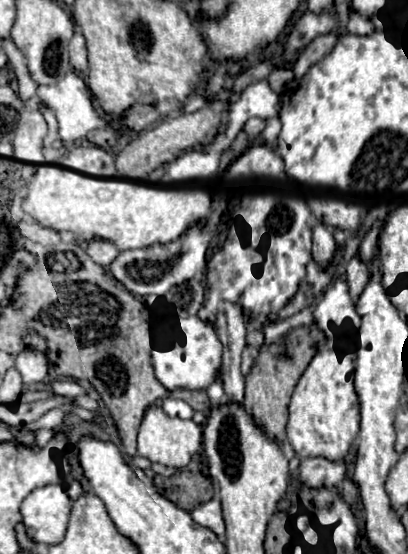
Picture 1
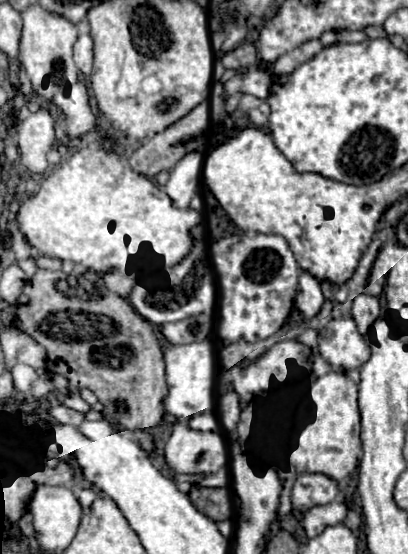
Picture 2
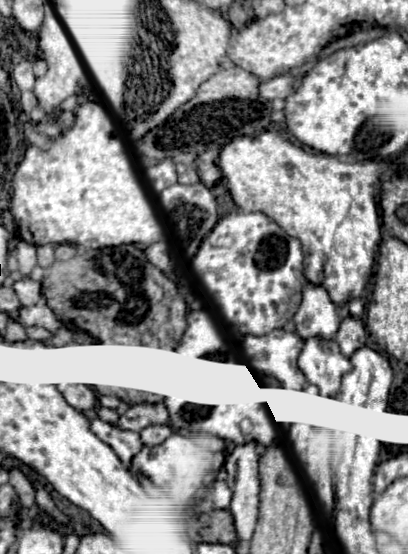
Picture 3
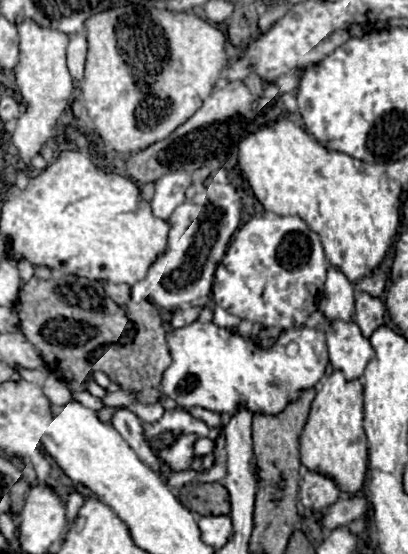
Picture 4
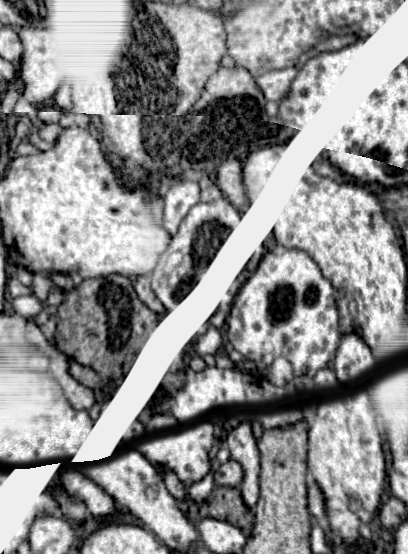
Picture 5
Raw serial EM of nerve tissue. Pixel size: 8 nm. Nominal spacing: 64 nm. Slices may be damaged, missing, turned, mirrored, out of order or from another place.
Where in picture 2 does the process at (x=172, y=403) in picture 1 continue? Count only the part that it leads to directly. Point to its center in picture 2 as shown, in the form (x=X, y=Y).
(x=206, y=422)

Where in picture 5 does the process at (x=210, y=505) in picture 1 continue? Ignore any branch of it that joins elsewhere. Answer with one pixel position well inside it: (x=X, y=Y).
(x=218, y=536)

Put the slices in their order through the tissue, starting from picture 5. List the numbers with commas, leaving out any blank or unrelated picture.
5, 3, 4, 2, 1

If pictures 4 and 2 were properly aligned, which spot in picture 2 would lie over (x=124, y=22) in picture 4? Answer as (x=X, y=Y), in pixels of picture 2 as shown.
(x=135, y=16)

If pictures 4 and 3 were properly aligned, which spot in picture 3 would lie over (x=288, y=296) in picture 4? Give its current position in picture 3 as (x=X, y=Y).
(x=261, y=300)

